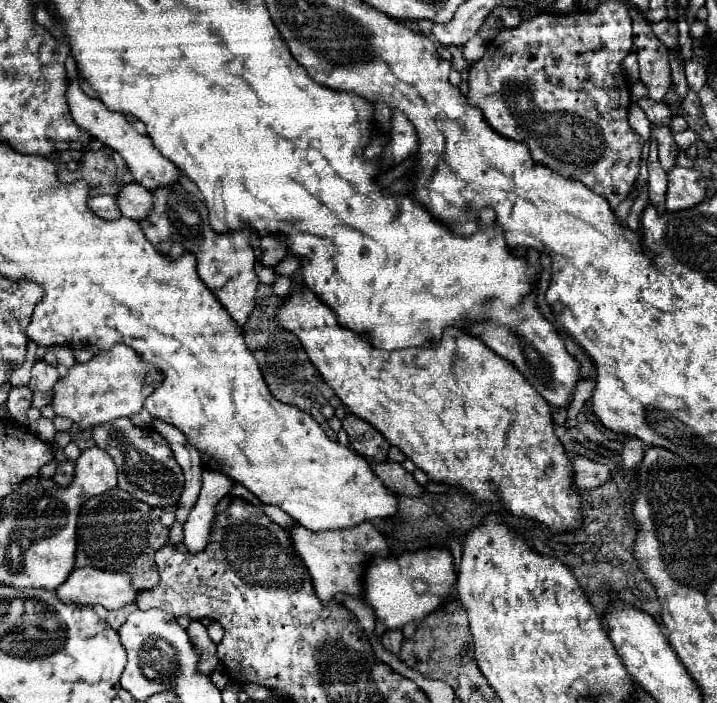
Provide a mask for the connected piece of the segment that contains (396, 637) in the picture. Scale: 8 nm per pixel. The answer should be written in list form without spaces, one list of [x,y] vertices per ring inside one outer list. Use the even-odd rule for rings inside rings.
[[[390,631],[390,633],[384,633],[384,639],[382,639],[384,647],[386,647],[390,653],[394,653],[394,655],[398,655],[398,649],[402,647],[402,641],[404,641],[402,631]]]

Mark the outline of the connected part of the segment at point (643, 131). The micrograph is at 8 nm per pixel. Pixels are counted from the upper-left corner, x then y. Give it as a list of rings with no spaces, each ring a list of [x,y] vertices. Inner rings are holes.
[[[636,103],[630,105],[628,121],[630,121],[630,127],[632,127],[642,139],[648,139],[648,137],[650,137],[650,121],[648,121],[646,113],[644,113]]]

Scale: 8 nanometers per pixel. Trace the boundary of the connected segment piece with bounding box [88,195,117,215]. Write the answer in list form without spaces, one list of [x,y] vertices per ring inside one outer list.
[[[96,196],[91,197],[88,201],[88,207],[92,209],[92,212],[96,215],[96,211],[94,211],[94,207],[117,207],[116,200],[113,200],[112,196]]]

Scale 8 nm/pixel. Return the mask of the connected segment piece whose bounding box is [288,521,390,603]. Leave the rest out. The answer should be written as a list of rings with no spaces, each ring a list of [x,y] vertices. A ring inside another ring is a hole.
[[[364,521],[360,525],[350,529],[339,529],[329,531],[308,531],[302,525],[292,525],[288,529],[292,547],[296,555],[306,565],[314,591],[322,603],[334,601],[342,595],[362,597],[362,565],[370,555],[382,555],[386,557],[390,553],[386,537],[370,523]]]

